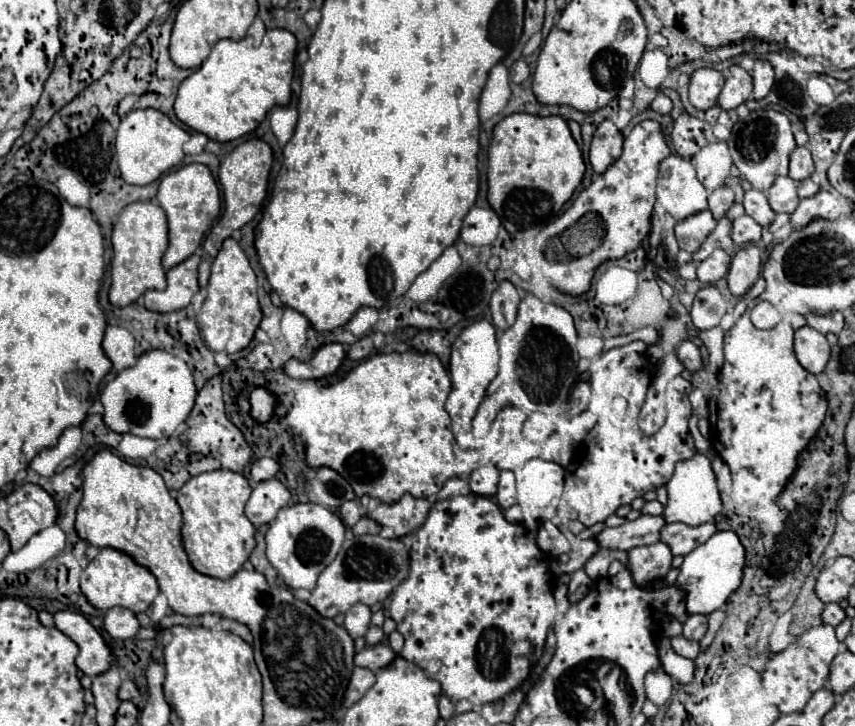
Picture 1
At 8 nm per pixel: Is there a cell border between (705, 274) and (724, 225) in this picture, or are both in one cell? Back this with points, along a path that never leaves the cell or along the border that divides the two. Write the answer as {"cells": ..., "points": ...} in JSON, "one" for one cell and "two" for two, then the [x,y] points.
{"cells":"two","points":[[696,263],[704,261],[705,259],[707,259],[707,257],[710,257],[711,253],[713,253],[715,249],[724,249],[725,251],[731,252]]}

